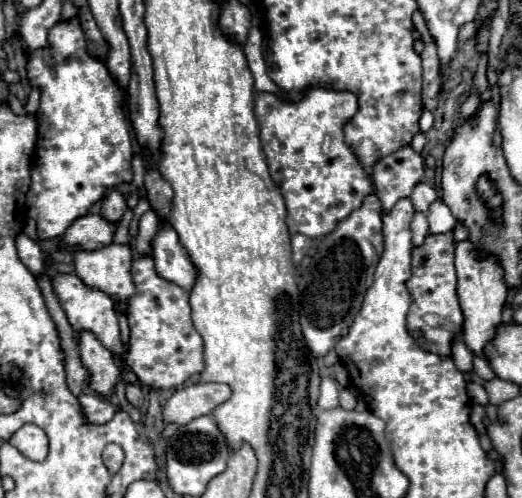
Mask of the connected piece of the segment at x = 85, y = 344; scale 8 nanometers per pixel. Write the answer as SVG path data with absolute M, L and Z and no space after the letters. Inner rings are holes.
M91 332L79 334L79 348L81 348L81 360L83 366L89 370L89 386L103 398L109 398L113 394L115 382L119 380L119 370L113 362L113 356L107 348L101 346L101 342Z

